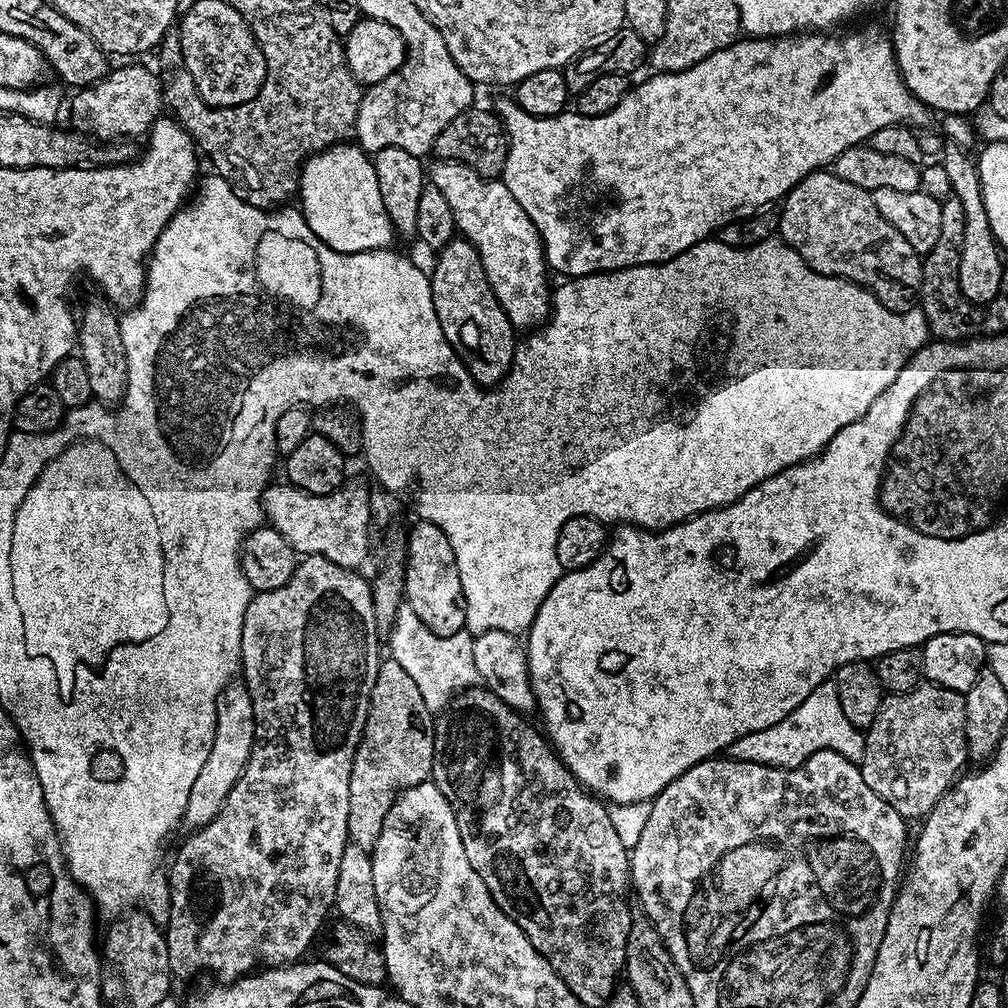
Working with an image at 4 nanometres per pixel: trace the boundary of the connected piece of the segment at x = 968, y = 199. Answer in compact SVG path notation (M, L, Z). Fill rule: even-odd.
M950 138L942 148L940 163L949 175L953 195L962 202L963 242L959 254L959 289L974 306L983 306L997 296L1006 266L1002 264L1002 252L986 215L977 163L967 154L968 152L958 145L954 138Z

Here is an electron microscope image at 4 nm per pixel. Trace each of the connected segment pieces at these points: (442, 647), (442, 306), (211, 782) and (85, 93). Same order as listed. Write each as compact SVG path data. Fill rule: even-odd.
M405 602L398 608L394 626L388 636L390 636L391 659L398 662L402 670L413 679L421 691L426 708L434 714L442 712L455 695L468 688L479 687L483 683L475 665L473 646L475 637L466 628L450 637L438 636L428 629L412 606Z
M454 238L446 247L439 249L437 256L440 257L437 258L436 265L430 268L430 279L438 326L442 326L446 342L450 342L450 346L464 363L470 378L474 378L474 382L481 386L495 386L512 369L518 343L517 329L513 328L498 298L494 298L494 290L490 290L490 282L486 278L486 270L482 270L482 258L478 258L478 250L474 250L471 242L463 238Z
M233 679L216 703L216 725L214 742L210 742L210 755L206 757L194 786L190 786L190 798L186 798L183 823L189 824L189 829L205 828L218 814L218 810L222 810L226 798L230 798L230 790L234 790L238 778L242 778L246 770L255 737L256 719L248 688L243 679Z
M128 62L125 68L113 67L107 76L91 84L89 88L82 88L73 93L74 98L70 102L71 127L81 135L91 138L96 142L108 142L113 138L132 138L128 136L143 137L151 128L154 121L161 119L162 109L165 107L164 95L160 89L160 77L155 71L143 68L140 64Z

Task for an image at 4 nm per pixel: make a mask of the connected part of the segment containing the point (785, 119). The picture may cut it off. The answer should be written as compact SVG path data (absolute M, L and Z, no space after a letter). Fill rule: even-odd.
M864 28L860 32L860 36L856 32L848 32L845 36L832 35L836 34L825 34L820 30L809 30L803 34L793 34L791 36L737 39L736 43L726 46L706 58L702 58L702 62L698 62L686 70L649 75L649 80L642 81L637 88L635 85L626 94L626 98L622 98L622 102L618 102L618 106L614 106L614 110L610 110L605 116L581 116L575 110L565 110L558 116L535 116L534 114L526 114L526 110L522 110L516 105L515 99L508 98L508 100L498 101L494 105L494 111L500 117L504 128L508 132L508 157L506 158L502 179L510 190L510 194L514 194L514 198L518 198L518 206L522 206L522 210L526 210L526 214L534 222L534 226L540 235L540 240L544 244L544 258L548 262L549 269L553 273L561 272L561 277L571 278L574 276L589 276L595 272L616 272L619 268L633 268L639 264L663 264L666 260L673 260L679 252L690 250L690 246L694 246L698 242L709 239L713 234L719 233L720 229L725 228L730 222L752 216L754 213L761 211L765 206L772 206L772 203L775 205L777 202L783 201L784 197L788 195L788 191L799 180L806 178L814 171L827 169L843 152L863 145L868 141L870 134L874 134L874 130L882 130L882 126L890 126L891 124L917 126L916 124L927 122L930 109L927 104L922 103L918 97L912 95L912 92L906 86L906 82L900 74L900 67L896 64L896 54L892 51L892 41L885 33L883 36L876 28Z

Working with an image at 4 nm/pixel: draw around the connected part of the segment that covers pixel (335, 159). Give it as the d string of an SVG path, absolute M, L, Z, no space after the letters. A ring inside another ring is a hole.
M359 143L335 144L309 156L300 169L299 200L310 230L336 252L369 252L393 243L394 229L378 194L376 165Z

